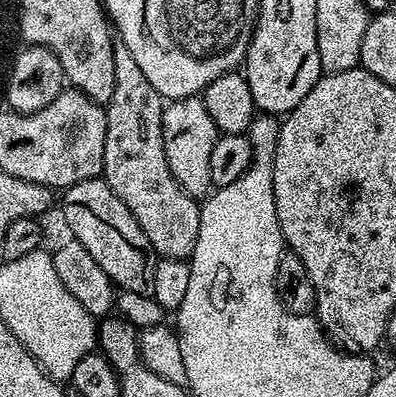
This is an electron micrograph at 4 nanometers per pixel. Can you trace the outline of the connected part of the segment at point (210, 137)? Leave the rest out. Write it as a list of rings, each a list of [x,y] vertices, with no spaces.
[[[190,96],[184,100],[170,101],[163,109],[163,149],[165,162],[169,162],[169,170],[173,178],[190,196],[203,198],[212,191],[209,178],[209,157],[213,154],[213,146],[217,129],[213,118],[209,118],[209,110],[205,110],[199,96]]]

